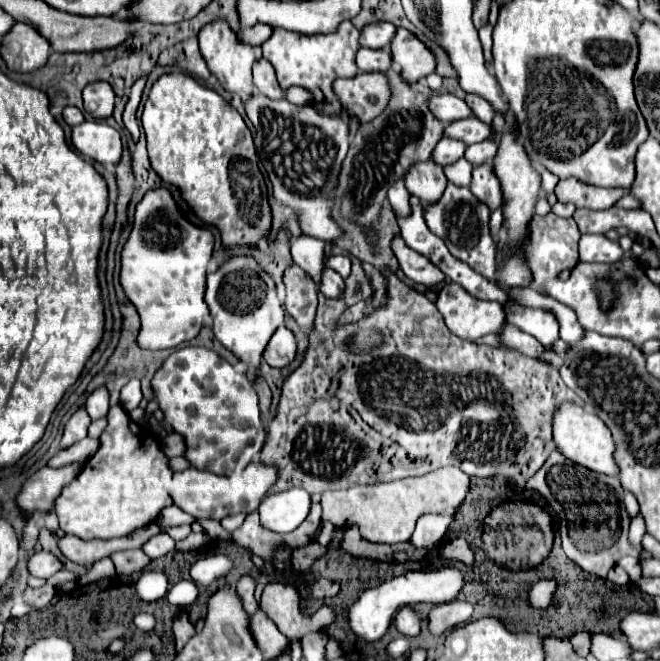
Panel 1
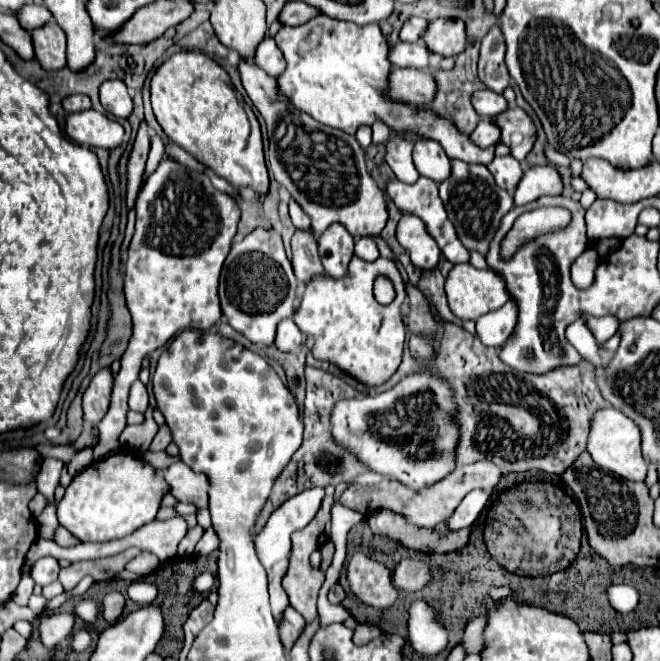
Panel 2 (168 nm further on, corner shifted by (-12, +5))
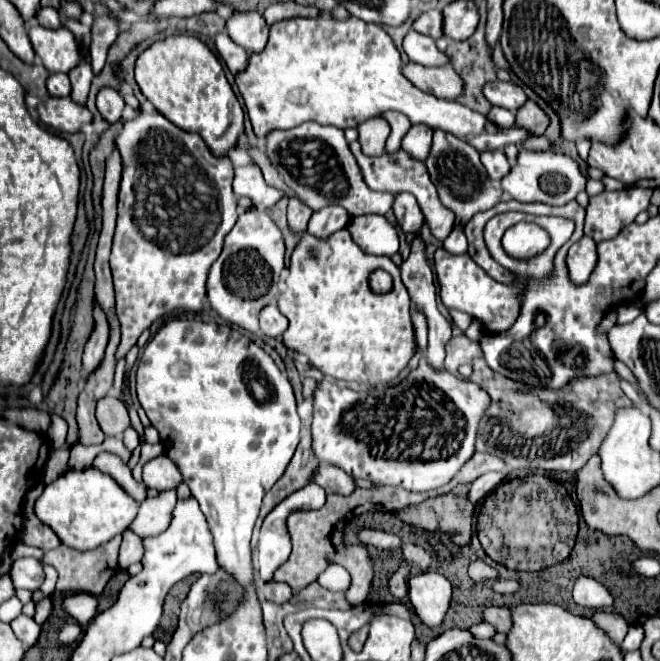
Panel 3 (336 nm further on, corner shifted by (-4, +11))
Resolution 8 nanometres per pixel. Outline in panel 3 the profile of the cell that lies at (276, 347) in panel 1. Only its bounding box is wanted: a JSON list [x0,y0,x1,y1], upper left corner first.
[260,302,288,336]

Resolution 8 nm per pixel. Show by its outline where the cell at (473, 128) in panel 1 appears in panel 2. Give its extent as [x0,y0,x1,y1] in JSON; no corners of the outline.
[492,106,536,162]

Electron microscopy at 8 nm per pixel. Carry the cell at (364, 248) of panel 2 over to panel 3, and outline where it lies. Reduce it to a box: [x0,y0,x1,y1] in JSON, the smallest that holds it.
[348,214,398,256]

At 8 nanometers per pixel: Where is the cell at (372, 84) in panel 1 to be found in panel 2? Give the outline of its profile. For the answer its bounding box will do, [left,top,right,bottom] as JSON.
[388,68,436,106]

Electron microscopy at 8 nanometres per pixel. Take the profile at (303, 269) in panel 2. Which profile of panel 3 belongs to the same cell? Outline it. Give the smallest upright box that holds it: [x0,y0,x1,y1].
[288,194,312,232]

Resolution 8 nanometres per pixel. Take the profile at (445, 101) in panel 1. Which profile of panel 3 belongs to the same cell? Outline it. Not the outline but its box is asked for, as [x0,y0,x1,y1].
[484,80,528,112]

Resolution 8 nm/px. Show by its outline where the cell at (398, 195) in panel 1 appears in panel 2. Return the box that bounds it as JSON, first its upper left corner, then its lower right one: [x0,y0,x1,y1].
[388,138,418,184]

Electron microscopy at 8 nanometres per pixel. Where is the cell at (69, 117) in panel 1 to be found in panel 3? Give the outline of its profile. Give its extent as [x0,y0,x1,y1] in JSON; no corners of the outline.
[46,74,70,96]

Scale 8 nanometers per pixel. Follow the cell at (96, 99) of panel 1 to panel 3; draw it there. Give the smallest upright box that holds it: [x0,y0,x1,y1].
[96,88,124,124]

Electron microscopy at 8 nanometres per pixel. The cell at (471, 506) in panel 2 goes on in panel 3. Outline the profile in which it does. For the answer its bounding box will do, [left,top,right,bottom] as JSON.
[470,472,506,502]

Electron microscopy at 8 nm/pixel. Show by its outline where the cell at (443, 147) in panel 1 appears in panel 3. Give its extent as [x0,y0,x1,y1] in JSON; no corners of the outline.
[488,106,516,128]

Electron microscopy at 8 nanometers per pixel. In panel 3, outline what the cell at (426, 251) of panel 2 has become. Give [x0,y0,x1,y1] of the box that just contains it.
[392,192,424,234]

